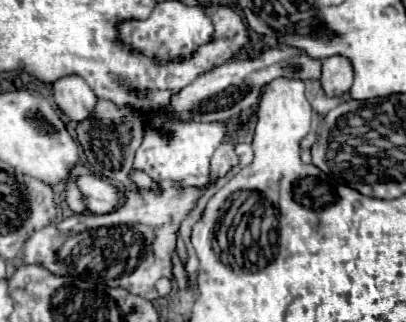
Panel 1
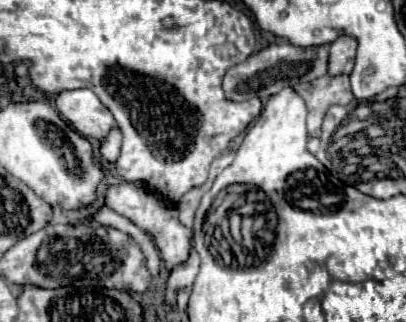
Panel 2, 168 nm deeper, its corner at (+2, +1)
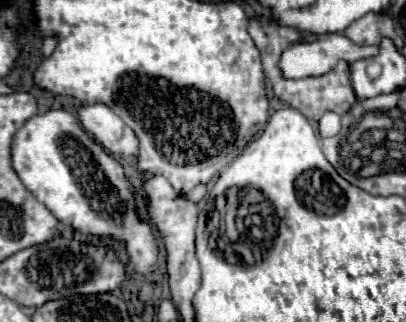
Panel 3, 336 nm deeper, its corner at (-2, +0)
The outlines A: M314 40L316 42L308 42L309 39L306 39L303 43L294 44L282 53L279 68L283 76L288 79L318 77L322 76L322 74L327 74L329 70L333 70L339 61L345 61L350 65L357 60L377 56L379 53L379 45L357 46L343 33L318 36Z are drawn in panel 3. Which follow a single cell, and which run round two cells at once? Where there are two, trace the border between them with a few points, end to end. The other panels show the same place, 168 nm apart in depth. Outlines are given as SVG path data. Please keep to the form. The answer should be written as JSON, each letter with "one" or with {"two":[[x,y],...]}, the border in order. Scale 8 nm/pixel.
{"A":"one"}

